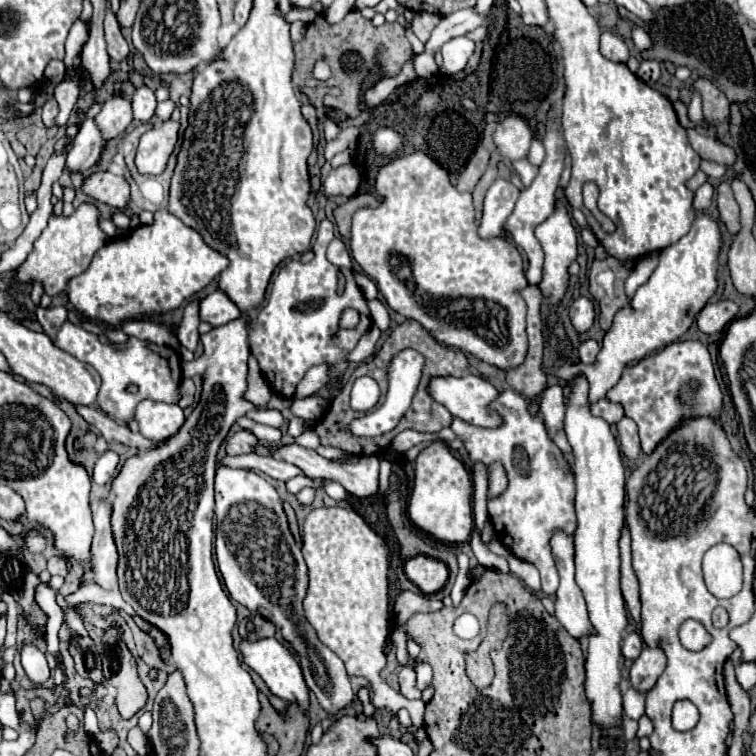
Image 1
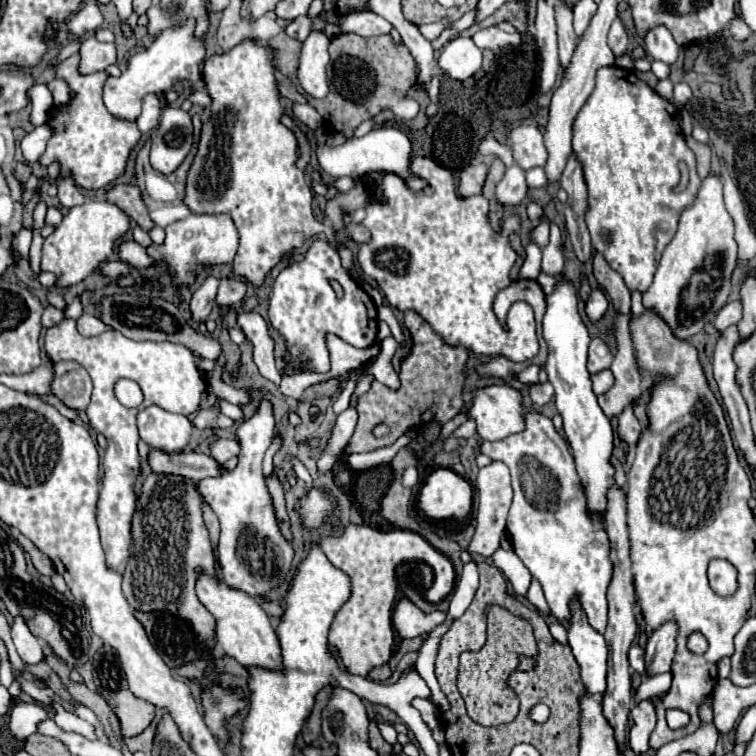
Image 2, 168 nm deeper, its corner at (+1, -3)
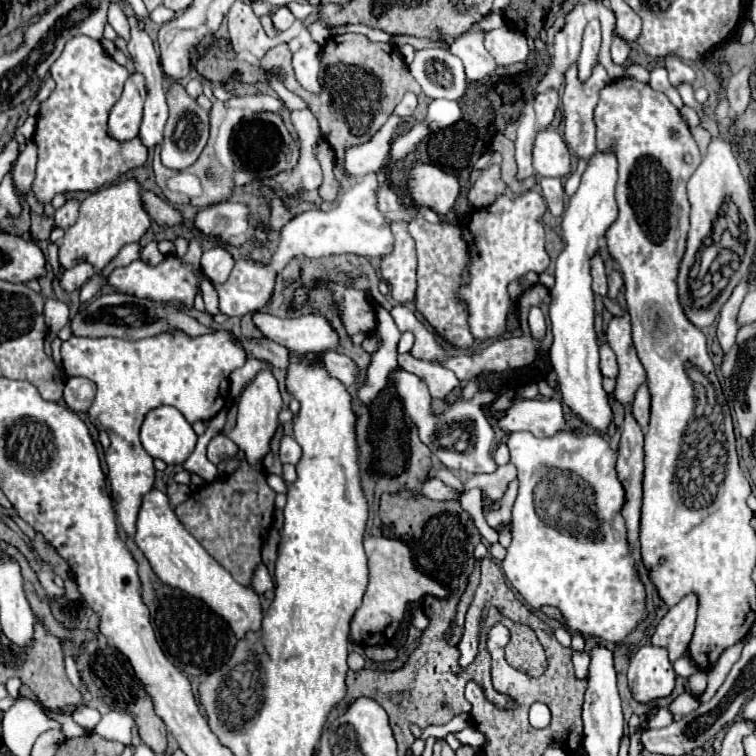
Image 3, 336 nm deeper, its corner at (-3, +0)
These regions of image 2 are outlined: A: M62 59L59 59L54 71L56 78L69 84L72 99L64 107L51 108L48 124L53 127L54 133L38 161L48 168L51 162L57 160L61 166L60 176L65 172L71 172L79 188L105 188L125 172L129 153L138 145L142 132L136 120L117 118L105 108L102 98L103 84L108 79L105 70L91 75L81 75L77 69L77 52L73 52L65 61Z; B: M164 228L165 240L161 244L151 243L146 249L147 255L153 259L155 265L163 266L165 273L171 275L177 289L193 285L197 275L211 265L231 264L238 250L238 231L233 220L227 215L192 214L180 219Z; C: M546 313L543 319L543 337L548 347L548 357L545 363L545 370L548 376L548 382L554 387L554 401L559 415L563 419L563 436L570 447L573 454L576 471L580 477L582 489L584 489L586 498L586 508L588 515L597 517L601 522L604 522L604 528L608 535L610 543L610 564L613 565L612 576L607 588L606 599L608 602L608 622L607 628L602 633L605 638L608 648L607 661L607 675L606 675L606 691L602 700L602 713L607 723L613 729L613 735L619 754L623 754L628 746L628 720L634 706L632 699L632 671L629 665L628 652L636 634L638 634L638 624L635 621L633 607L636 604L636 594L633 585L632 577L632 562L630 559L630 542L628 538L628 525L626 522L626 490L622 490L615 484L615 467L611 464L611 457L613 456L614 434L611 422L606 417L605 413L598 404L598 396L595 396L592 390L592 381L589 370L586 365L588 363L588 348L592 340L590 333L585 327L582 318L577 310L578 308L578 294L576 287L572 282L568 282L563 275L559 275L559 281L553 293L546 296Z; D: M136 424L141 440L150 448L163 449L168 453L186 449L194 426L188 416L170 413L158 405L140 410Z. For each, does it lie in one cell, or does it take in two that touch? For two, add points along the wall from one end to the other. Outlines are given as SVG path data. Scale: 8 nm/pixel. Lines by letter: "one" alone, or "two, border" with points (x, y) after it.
A: one
B: one
C: two, border (615, 486), (607, 493), (607, 511), (603, 519), (604, 521)
D: one

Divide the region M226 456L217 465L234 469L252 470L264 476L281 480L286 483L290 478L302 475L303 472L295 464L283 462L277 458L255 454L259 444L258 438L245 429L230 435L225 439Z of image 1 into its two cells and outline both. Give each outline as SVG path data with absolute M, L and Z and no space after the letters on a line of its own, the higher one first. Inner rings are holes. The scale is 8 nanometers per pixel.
M245 429L230 435L225 439L226 455L240 456L241 454L254 453L259 444L258 438L250 431Z
M255 453L241 454L240 456L224 456L217 461L217 465L234 469L252 470L264 476L281 480L286 483L290 478L302 475L303 472L295 464L283 462L277 458L261 456Z

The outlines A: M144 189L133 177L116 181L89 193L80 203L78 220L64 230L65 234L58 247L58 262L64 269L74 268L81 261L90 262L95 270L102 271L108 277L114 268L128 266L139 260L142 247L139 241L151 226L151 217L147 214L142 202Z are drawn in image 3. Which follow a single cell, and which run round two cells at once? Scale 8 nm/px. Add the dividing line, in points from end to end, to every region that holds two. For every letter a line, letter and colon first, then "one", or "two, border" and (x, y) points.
A: two, border (138, 243), (127, 243), (101, 270)

